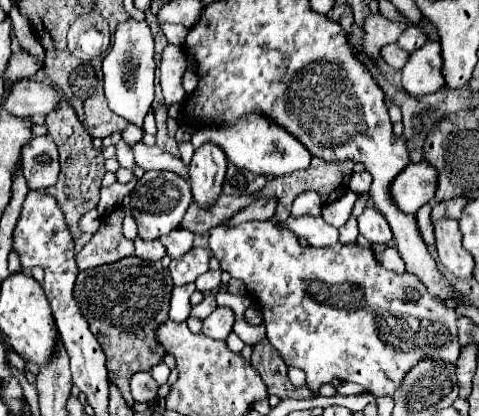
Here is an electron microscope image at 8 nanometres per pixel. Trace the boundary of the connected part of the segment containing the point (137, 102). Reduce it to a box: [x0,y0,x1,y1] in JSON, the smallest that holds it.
[101,17,155,129]

